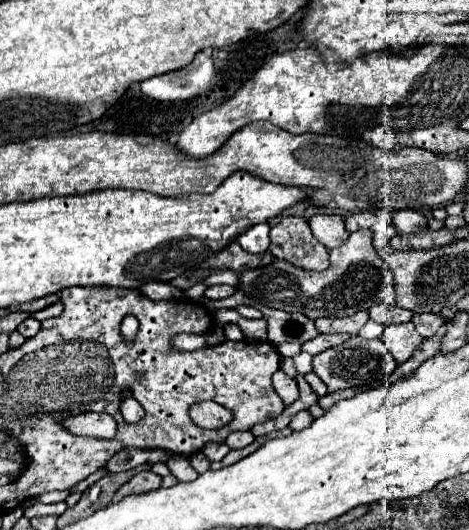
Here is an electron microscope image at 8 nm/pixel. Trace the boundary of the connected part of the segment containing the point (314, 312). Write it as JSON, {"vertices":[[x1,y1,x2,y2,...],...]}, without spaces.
{"vertices":[[371,229,351,233,341,247,331,251,331,265,321,273,299,271,297,267,291,267,291,263,283,263,277,259,267,267,239,273,239,289,243,289,243,293,251,295,255,301,267,307,283,309,289,313,303,313,313,321,319,317,347,317,355,311,369,309,379,301,395,305,393,275,375,251,371,235]]}

